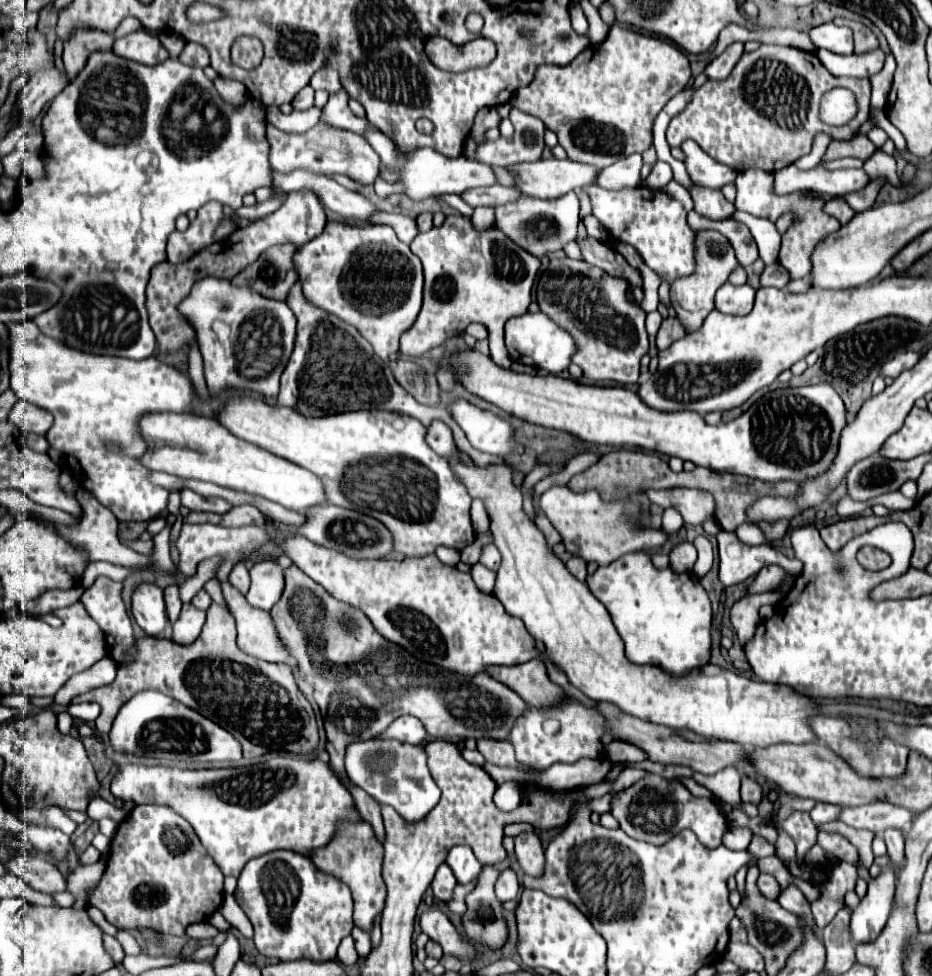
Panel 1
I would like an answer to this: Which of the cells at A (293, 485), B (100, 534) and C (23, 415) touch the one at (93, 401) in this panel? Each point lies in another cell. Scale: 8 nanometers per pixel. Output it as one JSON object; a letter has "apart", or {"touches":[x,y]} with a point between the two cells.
{"A":{"touches":[143,437]},"B":{"touches":[100,503]},"C":{"touches":[42,409]}}

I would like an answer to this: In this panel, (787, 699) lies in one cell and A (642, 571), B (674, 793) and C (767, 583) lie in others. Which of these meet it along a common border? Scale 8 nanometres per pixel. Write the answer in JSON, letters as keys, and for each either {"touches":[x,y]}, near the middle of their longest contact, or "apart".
{"A":{"touches":[623,641]},"B":"apart","C":"apart"}

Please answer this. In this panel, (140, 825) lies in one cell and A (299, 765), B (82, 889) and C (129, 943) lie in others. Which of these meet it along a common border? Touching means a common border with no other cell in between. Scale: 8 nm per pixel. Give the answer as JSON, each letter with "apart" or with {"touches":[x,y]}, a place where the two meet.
{"A":{"touches":[192,829]},"B":{"touches":[98,882]},"C":{"touches":[126,929]}}

